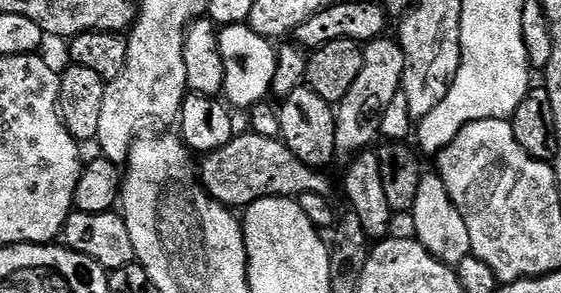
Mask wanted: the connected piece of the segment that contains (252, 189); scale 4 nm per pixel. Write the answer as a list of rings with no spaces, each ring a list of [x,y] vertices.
[[[252,131],[238,132],[219,151],[204,154],[199,161],[199,176],[205,190],[212,196],[213,200],[221,205],[227,205],[234,211],[244,210],[246,207],[254,205],[259,199],[268,197],[291,197],[299,199],[303,195],[319,195],[329,197],[332,194],[333,185],[329,182],[329,173],[320,169],[307,167],[307,163],[300,161],[291,152],[291,147],[287,147],[284,141],[276,137],[259,135]]]

